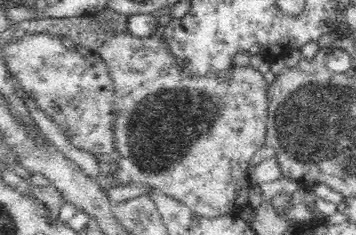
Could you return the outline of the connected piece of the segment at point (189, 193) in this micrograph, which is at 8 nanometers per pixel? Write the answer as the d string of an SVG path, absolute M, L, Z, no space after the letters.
M129 32L115 34L109 38L104 44L95 50L97 56L104 59L104 64L108 67L108 73L114 81L115 94L117 96L116 125L114 126L115 150L122 155L119 162L115 162L113 171L119 184L134 184L135 182L144 183L148 188L158 189L166 193L169 197L176 197L178 201L188 205L196 215L208 218L218 218L226 215L237 216L244 210L244 206L249 206L248 194L252 188L249 170L250 162L254 158L254 154L259 153L260 148L265 145L267 138L267 113L269 108L268 99L268 82L264 79L262 72L248 67L232 66L228 70L211 72L205 75L192 75L190 71L184 71L182 61L178 57L174 57L168 49L168 41L162 35L152 35L146 38L140 38L130 34Z

